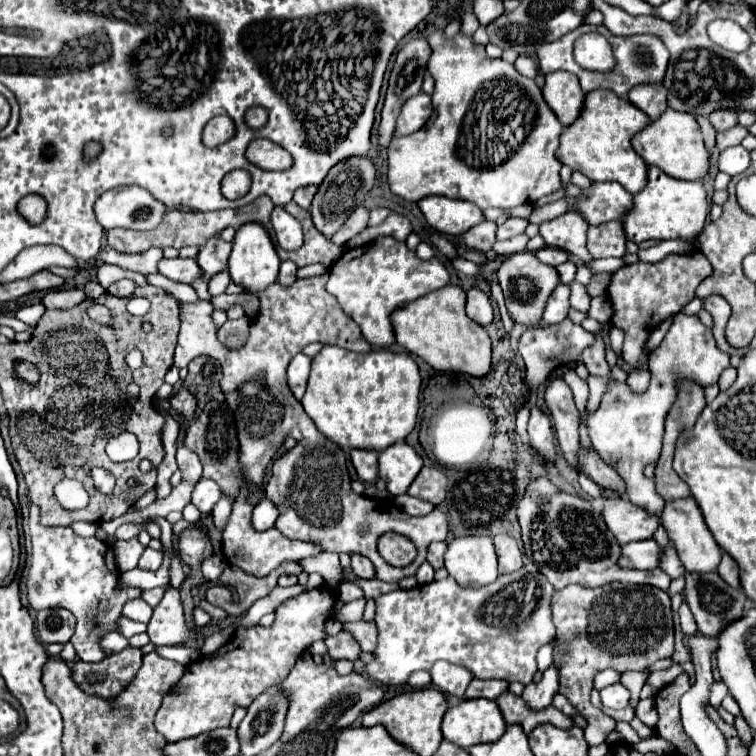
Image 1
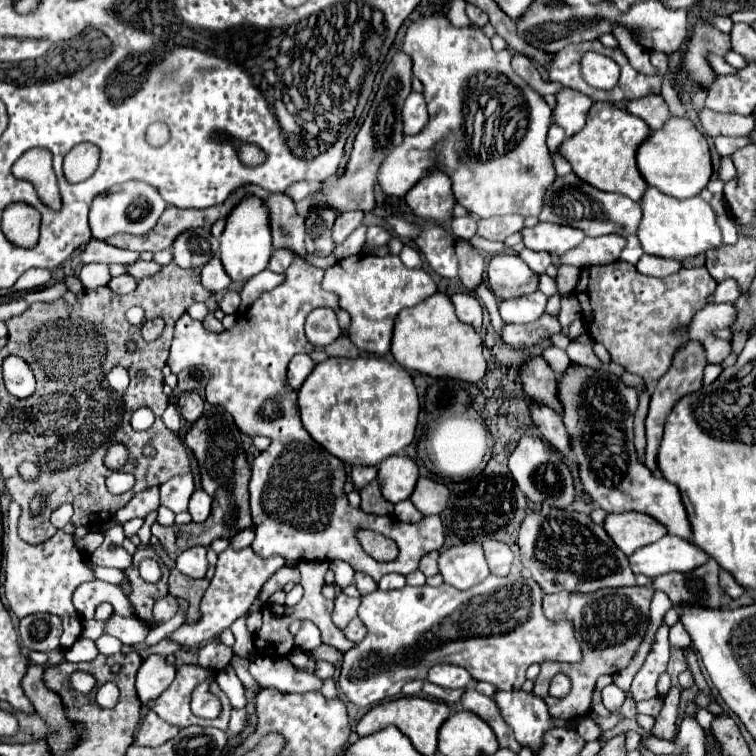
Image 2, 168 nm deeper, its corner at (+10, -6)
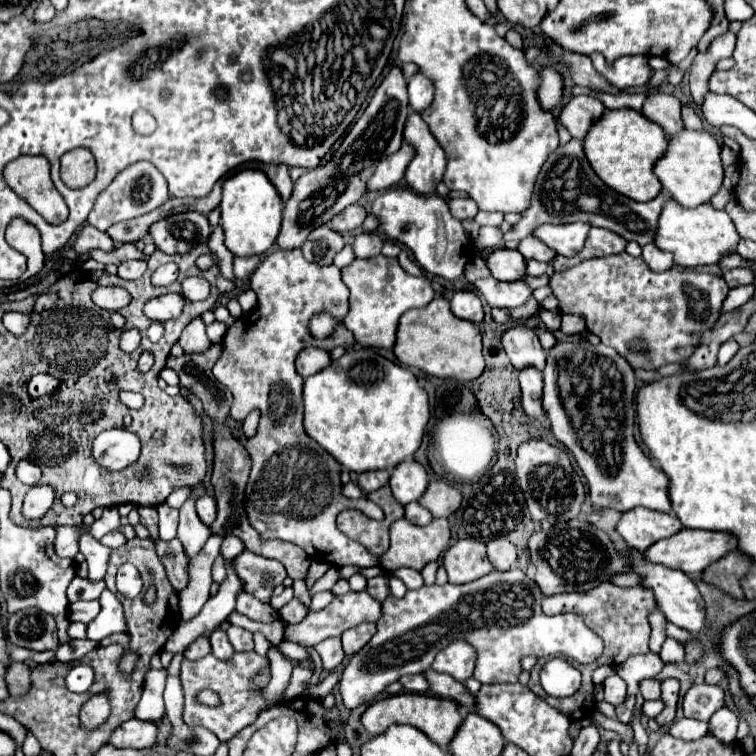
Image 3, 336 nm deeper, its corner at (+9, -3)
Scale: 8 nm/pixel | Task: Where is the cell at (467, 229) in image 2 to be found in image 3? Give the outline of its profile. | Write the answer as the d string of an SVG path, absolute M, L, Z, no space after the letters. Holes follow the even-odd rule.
M455 197L455 199L449 199L449 209L453 213L453 217L457 219L473 219L477 215L477 203L471 199L471 197Z

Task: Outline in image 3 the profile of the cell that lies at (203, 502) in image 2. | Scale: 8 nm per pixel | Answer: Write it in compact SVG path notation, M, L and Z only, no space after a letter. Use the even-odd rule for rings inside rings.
M203 495L201 499L197 499L197 513L205 525L211 525L215 521L215 513L217 513L215 499L211 495Z

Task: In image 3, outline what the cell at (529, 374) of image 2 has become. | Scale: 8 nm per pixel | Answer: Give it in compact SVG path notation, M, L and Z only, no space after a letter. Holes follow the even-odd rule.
M523 323L511 325L501 335L501 343L503 343L503 349L505 349L507 357L511 359L511 363L517 369L523 369L527 365L535 365L537 369L545 367L547 353L539 343L537 333L529 327L525 327Z

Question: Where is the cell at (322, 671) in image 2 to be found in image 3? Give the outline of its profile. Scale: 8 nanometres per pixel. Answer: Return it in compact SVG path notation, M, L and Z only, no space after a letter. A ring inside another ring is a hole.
M251 651L251 653L235 653L231 657L231 661L221 661L221 659L213 657L213 655L205 655L205 657L197 659L197 661L183 659L183 665L181 665L181 683L183 683L183 691L185 691L183 721L189 727L197 727L197 725L207 727L221 741L229 741L235 733L249 727L259 717L259 713L265 711L267 707L279 705L279 703L285 703L285 701L293 701L293 697L299 697L303 693L303 687L311 677L311 669L295 665L293 673L291 673L291 681L289 681L283 697L279 701L271 701L271 703L265 701L263 691L253 689L253 679L257 677L259 671L263 671L267 667L267 663L269 663L269 659L257 655L255 651ZM203 689L215 691L219 695L221 703L217 707L209 707L209 705L199 703L197 693L203 691Z

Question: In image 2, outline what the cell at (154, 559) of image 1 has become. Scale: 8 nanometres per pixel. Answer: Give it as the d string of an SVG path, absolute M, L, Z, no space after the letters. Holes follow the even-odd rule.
M114 526L106 532L104 544L90 554L90 560L98 566L110 566L110 568L120 568L128 570L132 566L132 554L128 554L122 546L124 532L122 526Z

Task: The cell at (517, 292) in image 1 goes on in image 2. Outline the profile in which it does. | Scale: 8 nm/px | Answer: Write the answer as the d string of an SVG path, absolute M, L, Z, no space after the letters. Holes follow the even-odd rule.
M500 254L488 264L488 286L498 300L512 300L536 292L538 274L534 274L518 254Z

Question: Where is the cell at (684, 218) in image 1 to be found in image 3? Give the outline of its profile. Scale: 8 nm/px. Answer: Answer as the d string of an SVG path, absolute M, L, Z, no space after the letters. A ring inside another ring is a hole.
M669 199L659 217L659 231L655 237L655 245L663 251L673 253L677 265L699 267L699 265L717 265L725 255L735 253L739 239L741 237L725 211L713 209L709 203L703 203L695 209L687 209L677 201Z

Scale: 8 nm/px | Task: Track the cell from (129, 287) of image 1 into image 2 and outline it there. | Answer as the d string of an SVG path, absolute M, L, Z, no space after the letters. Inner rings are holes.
M118 276L110 280L110 290L116 294L130 294L136 288L136 280L132 276Z

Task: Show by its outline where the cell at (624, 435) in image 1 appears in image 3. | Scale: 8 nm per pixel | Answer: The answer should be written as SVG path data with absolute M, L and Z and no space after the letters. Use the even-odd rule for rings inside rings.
M743 285L743 287L731 289L729 295L727 295L727 299L725 299L725 303L723 303L721 313L729 313L729 311L741 307L745 301L749 301L753 297L753 293L755 293L755 287L753 285Z

